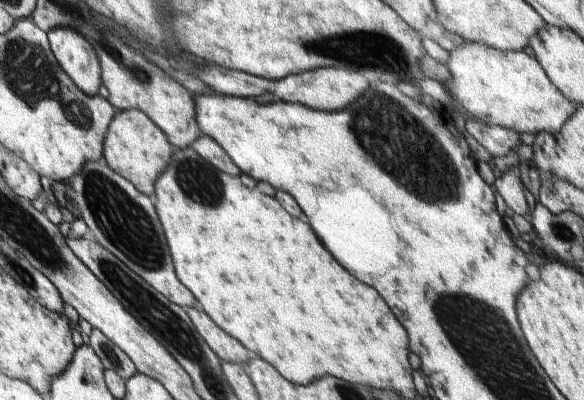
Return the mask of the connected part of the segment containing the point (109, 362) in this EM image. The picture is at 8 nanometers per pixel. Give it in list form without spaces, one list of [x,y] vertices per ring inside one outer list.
[[[92,330],[90,342],[86,344],[92,346],[92,350],[98,354],[104,370],[114,370],[124,382],[136,374],[136,366],[132,364],[132,360],[116,344],[112,344],[100,330]]]

